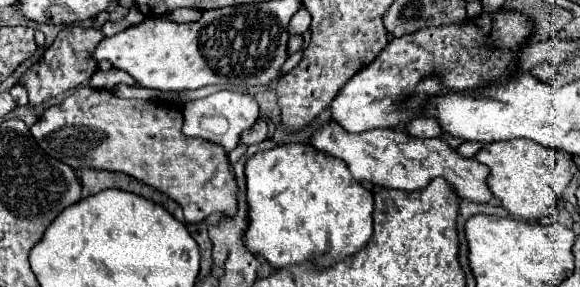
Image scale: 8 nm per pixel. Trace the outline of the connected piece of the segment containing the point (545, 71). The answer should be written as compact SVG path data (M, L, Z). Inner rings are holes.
M542 64L542 66L536 66L532 70L532 74L538 76L538 78L542 78L542 82L552 82L554 76L556 76L556 70L550 68L550 64Z

